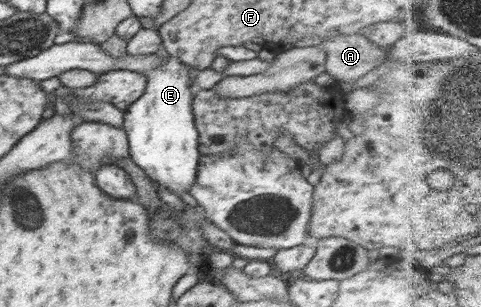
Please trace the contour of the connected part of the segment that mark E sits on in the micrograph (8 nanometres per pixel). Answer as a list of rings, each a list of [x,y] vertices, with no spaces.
[[[167,55],[156,68],[143,74],[146,77],[145,91],[124,112],[123,125],[128,137],[130,158],[153,182],[175,194],[189,193],[195,183],[201,157],[192,110],[194,69],[179,58]]]

